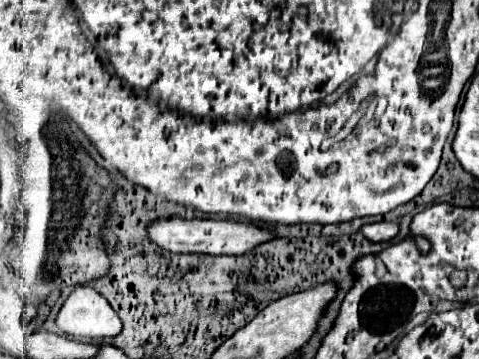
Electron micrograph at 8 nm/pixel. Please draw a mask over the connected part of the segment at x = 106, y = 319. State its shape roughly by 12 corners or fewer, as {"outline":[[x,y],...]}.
{"outline":[[79,284],[55,316],[65,334],[121,332],[119,316],[95,288]]}

